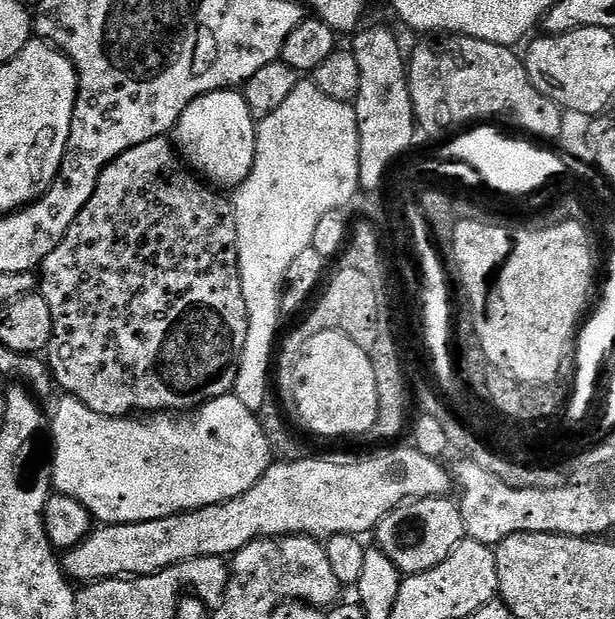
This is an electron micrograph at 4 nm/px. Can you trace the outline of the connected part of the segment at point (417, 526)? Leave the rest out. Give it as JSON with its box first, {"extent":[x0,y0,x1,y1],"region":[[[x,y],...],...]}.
{"extent":[376,496,467,576],"region":[[[425,496],[398,504],[376,529],[376,547],[406,576],[415,576],[432,566],[440,566],[462,540],[467,539],[461,507],[444,496]]]}

